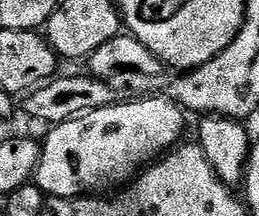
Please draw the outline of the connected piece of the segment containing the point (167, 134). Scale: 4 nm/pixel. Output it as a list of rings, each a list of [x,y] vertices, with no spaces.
[[[167,96],[144,98],[141,102],[124,102],[84,114],[69,122],[53,125],[40,147],[40,163],[36,169],[35,185],[45,195],[54,198],[82,198],[97,192],[108,192],[121,182],[127,183],[137,172],[157,161],[181,141],[185,111]]]

